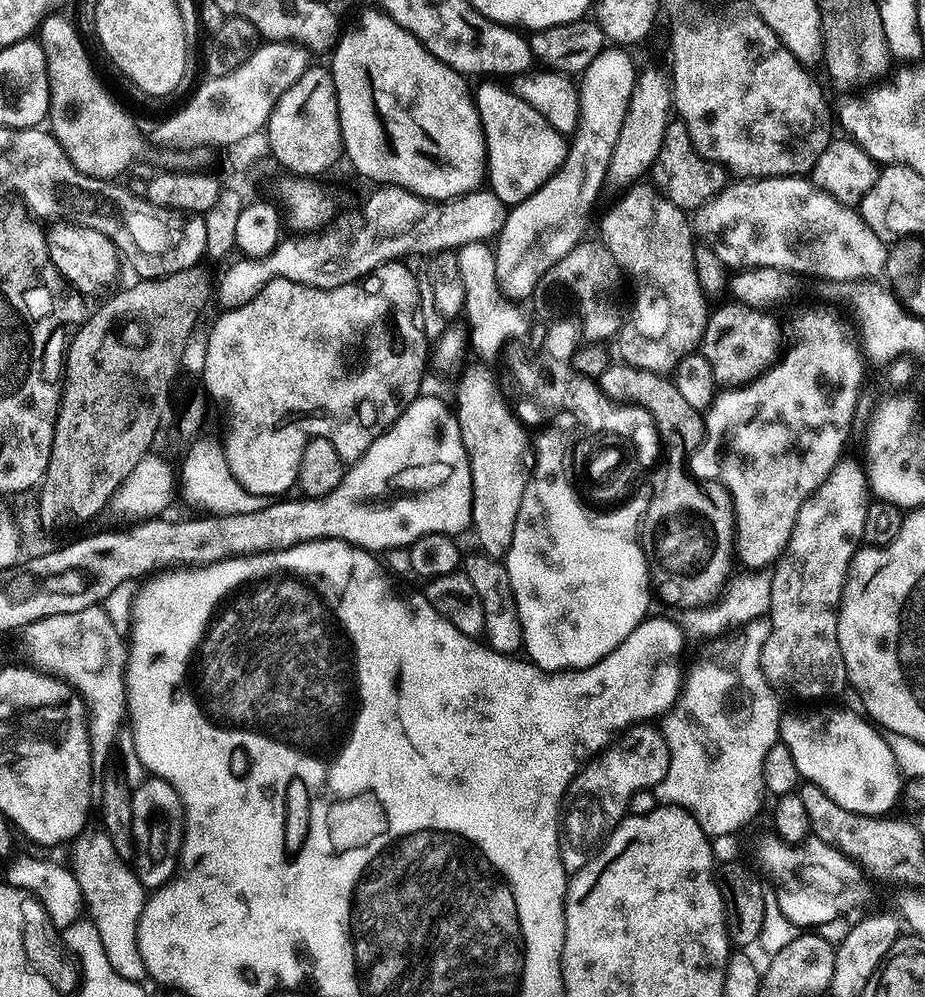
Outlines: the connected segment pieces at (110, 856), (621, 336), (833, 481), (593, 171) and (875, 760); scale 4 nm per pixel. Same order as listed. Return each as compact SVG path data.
M103 831L91 832L81 835L75 841L76 853L72 856L72 862L70 861L70 868L81 886L87 919L98 926L98 935L102 937L102 946L106 958L110 958L110 966L114 966L114 970L118 970L122 978L143 981L146 973L142 954L138 950L138 928L146 889L130 867L129 861L123 860L118 850L114 850L114 842L110 842Z
M636 182L628 188L624 193L621 194L620 200L616 200L608 209L604 212L604 217L600 220L600 233L598 233L598 239L600 243L604 244L606 250L610 252L610 258L616 263L617 269L621 273L628 272L628 276L632 279L632 284L636 287L636 301L632 304L632 320L625 319L621 323L620 330L618 333L618 341L620 340L620 356L619 359L626 364L633 364L638 366L642 370L650 370L651 372L658 372L661 374L668 374L673 371L676 367L676 363L687 356L688 353L697 351L701 334L704 332L705 322L708 320L708 314L710 311L710 304L707 304L706 293L704 288L698 282L698 274L694 270L694 228L690 223L689 217L686 215L685 209L674 206L674 202L670 202L653 186L651 183Z
M842 458L838 461L826 482L802 506L802 510L798 510L790 542L771 569L773 585L766 618L772 625L770 638L766 638L766 646L762 646L762 670L768 685L785 697L797 696L800 700L820 702L823 696L839 697L849 687L846 662L838 646L838 618L844 583L848 581L848 567L864 539L870 489L865 469L847 460Z
M620 46L605 47L602 54L598 54L598 58L594 58L594 62L590 62L590 66L586 66L586 70L579 77L578 87L580 90L580 124L576 128L574 135L571 137L568 145L568 157L562 162L559 170L552 175L552 177L538 190L534 190L534 194L530 194L530 198L526 198L520 204L513 204L508 208L508 217L502 226L500 235L495 237L494 251L496 253L496 273L498 274L498 282L500 283L500 290L505 297L517 302L524 302L524 299L529 295L530 297L535 293L538 282L546 274L546 270L550 270L550 266L554 266L554 262L561 261L566 258L566 254L570 254L570 250L574 250L574 246L578 246L581 240L585 239L588 228L588 219L592 216L592 207L596 204L596 199L600 196L600 191L604 188L604 179L609 179L610 165L612 162L612 151L618 142L618 130L622 130L622 122L626 118L626 106L630 106L630 94L634 94L634 82L636 81L636 73L638 71L638 64L635 64L630 57L627 56L625 49Z
M816 706L813 712L788 712L785 711L780 718L780 739L779 743L785 744L790 750L790 755L794 758L794 765L797 767L797 774L807 783L818 786L826 795L834 802L838 802L838 806L842 806L842 810L850 810L854 814L862 814L863 816L874 816L884 818L889 815L888 812L896 804L900 792L902 796L902 784L900 788L900 780L902 781L902 773L900 767L894 762L894 754L890 754L890 746L886 746L886 738L884 732L873 721L865 718L860 712L851 712L850 709L843 706L837 708L820 708L824 706Z

